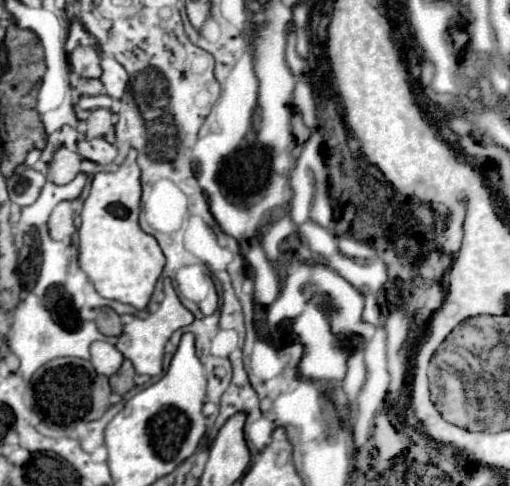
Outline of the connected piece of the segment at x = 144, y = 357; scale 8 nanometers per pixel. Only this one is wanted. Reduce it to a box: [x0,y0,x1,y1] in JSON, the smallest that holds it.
[117,279,195,377]

